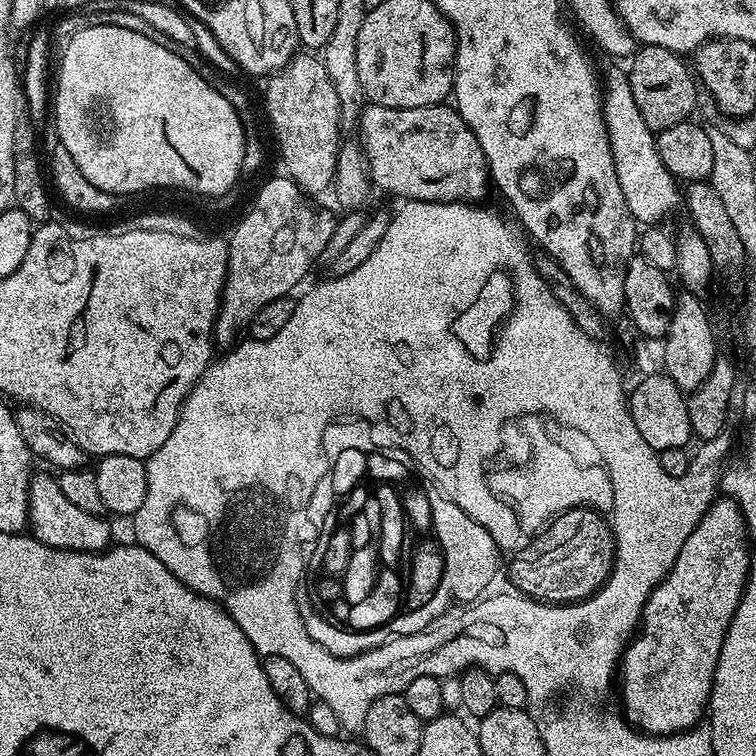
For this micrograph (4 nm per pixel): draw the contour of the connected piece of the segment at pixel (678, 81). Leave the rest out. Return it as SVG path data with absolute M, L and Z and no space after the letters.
M646 44L631 57L632 65L627 65L626 71L634 102L638 104L646 126L650 126L653 133L659 134L664 128L685 123L691 117L688 115L696 108L698 82L689 65L688 68L684 65L684 60L685 57L679 52Z

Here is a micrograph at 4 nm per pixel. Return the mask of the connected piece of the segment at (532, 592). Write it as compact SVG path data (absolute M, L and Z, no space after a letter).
M574 508L552 520L513 558L508 576L521 595L545 603L575 603L588 599L608 579L615 561L615 535L600 512Z

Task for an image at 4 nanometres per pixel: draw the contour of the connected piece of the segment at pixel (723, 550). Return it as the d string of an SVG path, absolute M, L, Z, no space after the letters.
M713 500L712 507L705 512L690 538L682 542L682 550L664 581L649 594L644 606L642 631L628 641L618 665L618 684L624 687L622 715L633 728L653 736L673 736L701 723L712 696L718 654L748 582L748 543L750 537L744 527L742 510L733 500Z

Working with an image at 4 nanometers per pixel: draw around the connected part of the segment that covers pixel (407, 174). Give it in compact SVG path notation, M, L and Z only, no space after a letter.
M365 103L361 107L358 143L368 162L373 185L404 202L421 200L454 204L480 202L490 192L490 173L482 146L466 122L447 103L391 108Z

